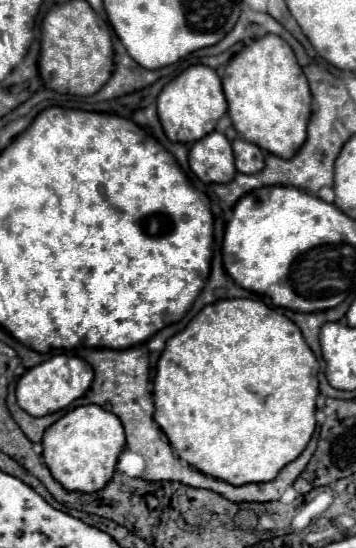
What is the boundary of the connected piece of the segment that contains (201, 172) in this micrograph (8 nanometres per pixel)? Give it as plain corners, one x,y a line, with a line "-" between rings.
212,132
194,142
188,162
192,172
206,184
228,184
236,176
232,144
222,132

